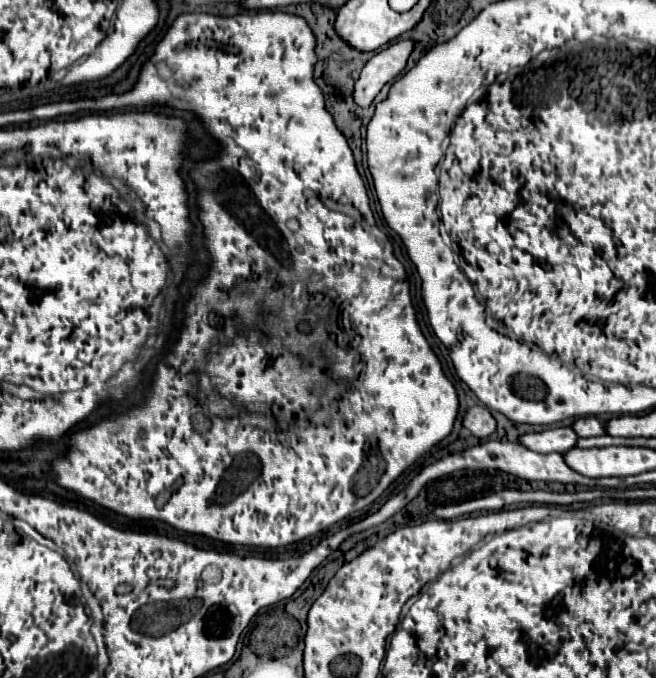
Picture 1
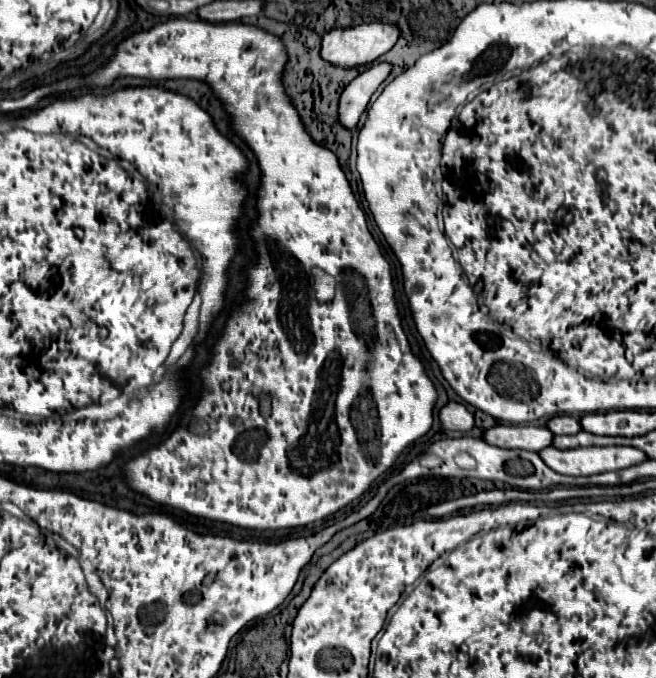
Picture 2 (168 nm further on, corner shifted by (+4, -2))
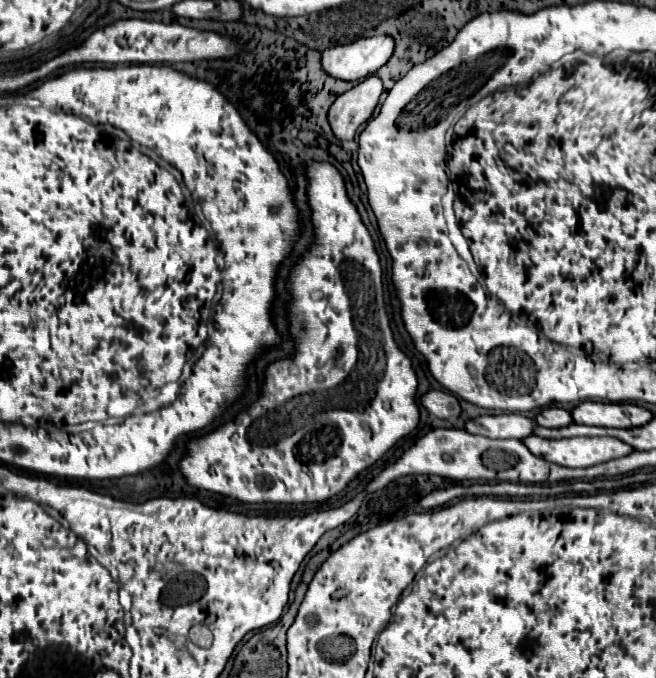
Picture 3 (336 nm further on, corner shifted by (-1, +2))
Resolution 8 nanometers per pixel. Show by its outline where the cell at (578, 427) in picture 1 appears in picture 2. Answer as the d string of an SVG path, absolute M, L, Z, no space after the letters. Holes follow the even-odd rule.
M555 416L547 422L547 428L555 434L577 434L583 430L579 424L579 418L575 416Z

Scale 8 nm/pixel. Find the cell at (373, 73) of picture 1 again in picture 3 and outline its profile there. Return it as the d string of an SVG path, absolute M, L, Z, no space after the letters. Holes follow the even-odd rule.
M370 76L358 82L352 90L344 92L330 108L328 122L338 140L352 140L356 130L372 116L382 94L382 82L378 76Z

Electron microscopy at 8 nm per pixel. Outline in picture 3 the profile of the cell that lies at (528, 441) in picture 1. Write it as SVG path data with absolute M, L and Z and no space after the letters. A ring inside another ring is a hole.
M484 414L468 420L464 428L486 438L526 438L534 426L536 422L522 414Z

